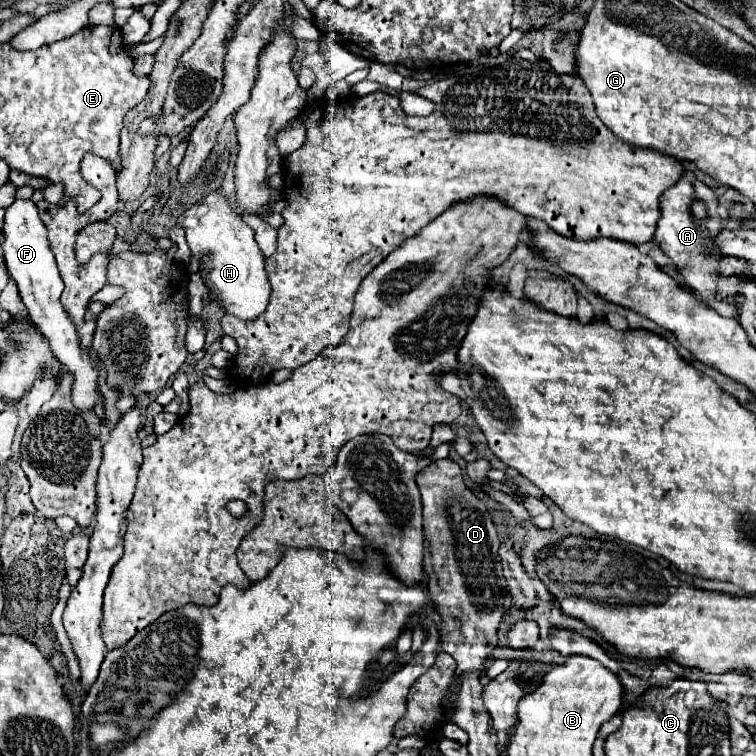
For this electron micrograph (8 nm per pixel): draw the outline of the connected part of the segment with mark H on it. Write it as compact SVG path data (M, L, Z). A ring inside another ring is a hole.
M216 190L198 204L190 206L180 218L178 226L186 230L186 240L192 254L200 262L200 274L206 288L214 294L226 314L240 320L258 318L270 298L270 282L264 272L264 256L254 240L254 230L228 204L228 198Z

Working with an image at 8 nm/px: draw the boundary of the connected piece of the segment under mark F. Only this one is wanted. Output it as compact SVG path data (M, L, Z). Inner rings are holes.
M14 200L12 206L6 208L2 248L4 248L6 268L12 280L18 284L20 298L30 312L32 324L36 324L38 332L48 340L52 354L62 364L62 370L74 378L72 380L72 404L82 412L84 410L94 412L96 406L102 404L102 394L98 390L100 388L98 366L92 360L90 352L80 346L80 336L76 332L76 326L72 324L72 318L68 316L68 312L64 312L64 306L60 304L64 282L60 280L56 260L52 256L52 248L46 238L44 224L32 200Z

